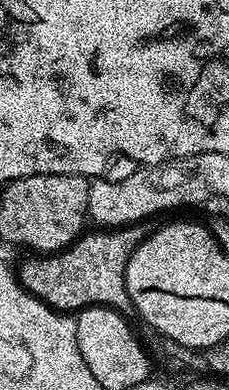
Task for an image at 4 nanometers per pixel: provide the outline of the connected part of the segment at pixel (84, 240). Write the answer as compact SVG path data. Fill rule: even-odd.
M143 224L95 228L84 232L71 245L53 254L27 256L17 266L20 284L52 310L78 312L89 306L107 306L127 316L132 313L131 297L127 291L127 265L149 230Z

